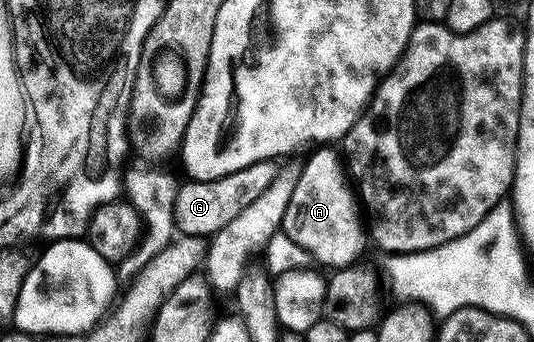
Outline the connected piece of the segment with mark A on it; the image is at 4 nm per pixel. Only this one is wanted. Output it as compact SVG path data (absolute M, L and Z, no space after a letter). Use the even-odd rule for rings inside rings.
M335 148L316 149L319 151L307 163L302 164L297 186L293 189L293 196L289 196L289 204L285 208L281 230L289 236L289 240L293 240L293 244L300 246L312 259L317 258L321 265L342 268L360 261L363 238L365 242L365 222L361 217L361 202L349 181L344 159L338 149L331 149Z

